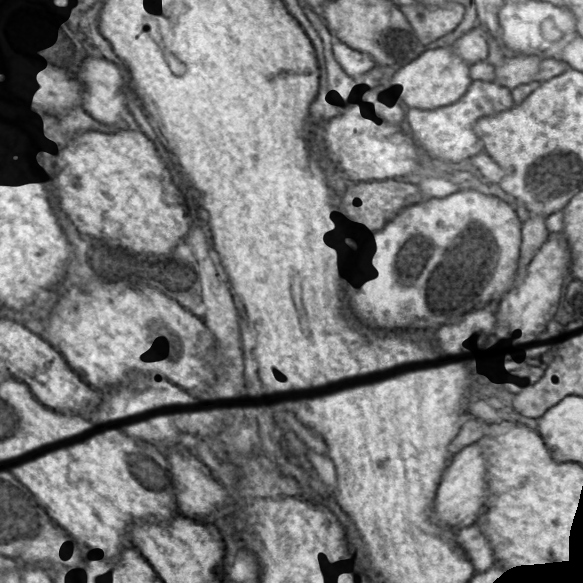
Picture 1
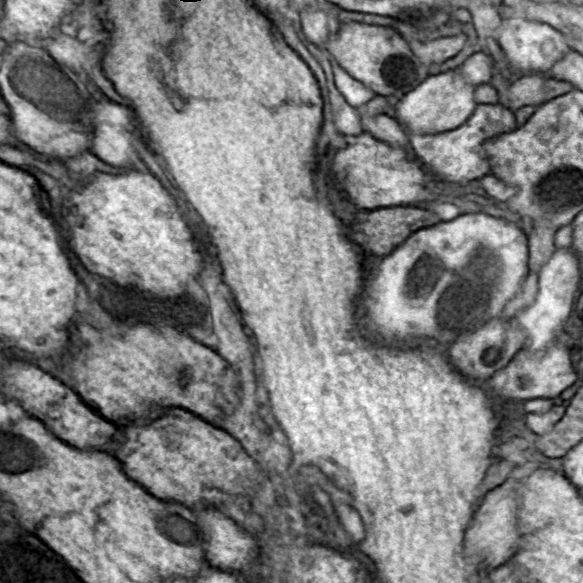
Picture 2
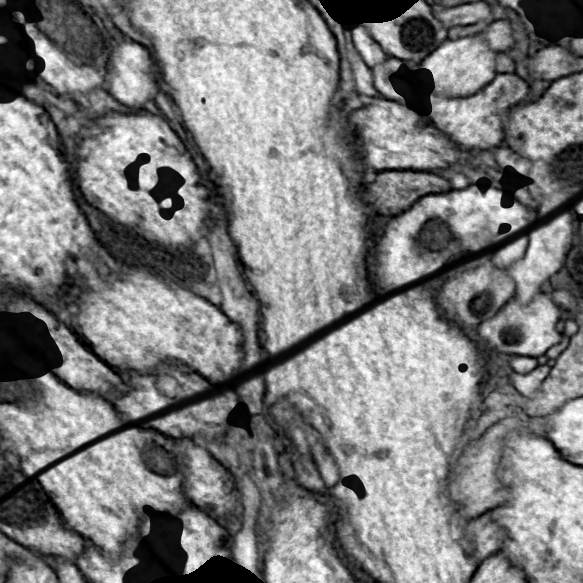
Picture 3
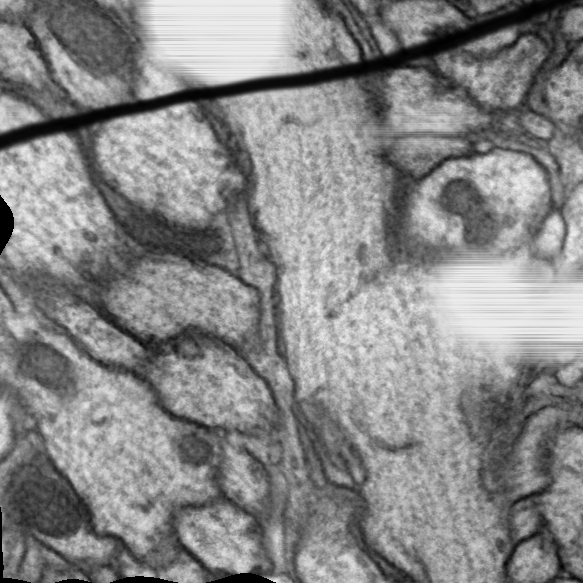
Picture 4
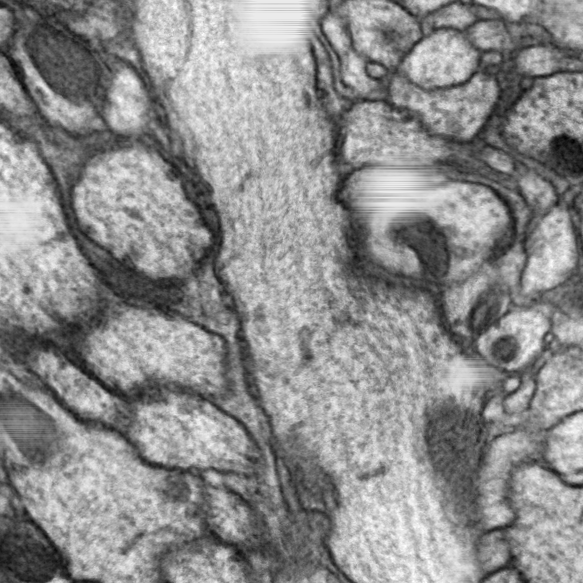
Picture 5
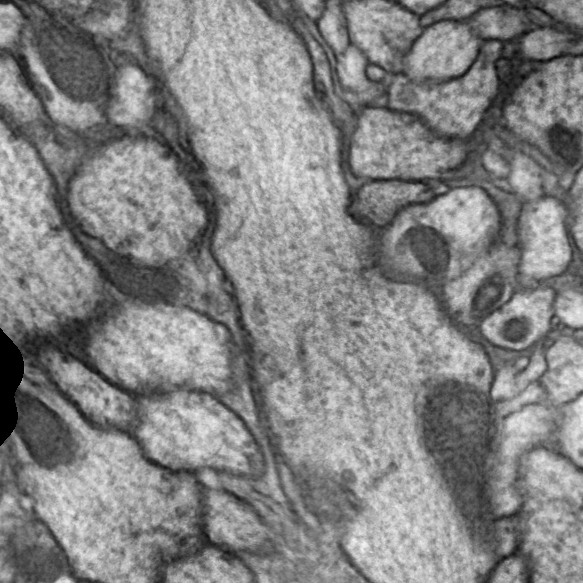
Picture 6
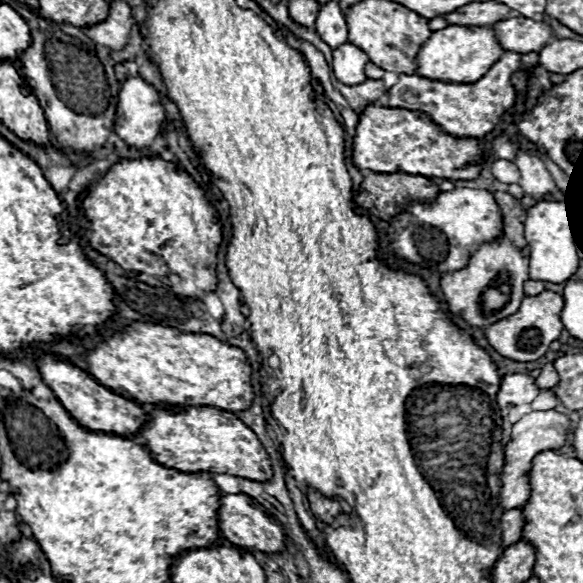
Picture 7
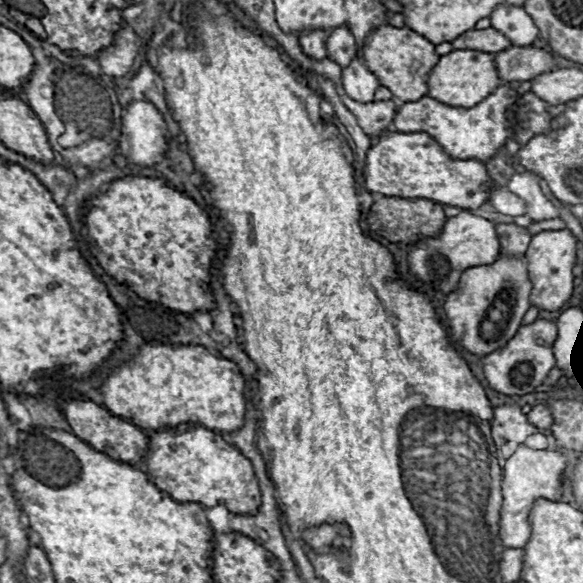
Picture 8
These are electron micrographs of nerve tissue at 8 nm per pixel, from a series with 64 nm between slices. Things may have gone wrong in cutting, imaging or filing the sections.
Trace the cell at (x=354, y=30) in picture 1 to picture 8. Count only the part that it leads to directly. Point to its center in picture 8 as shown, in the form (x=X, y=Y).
(x=401, y=58)

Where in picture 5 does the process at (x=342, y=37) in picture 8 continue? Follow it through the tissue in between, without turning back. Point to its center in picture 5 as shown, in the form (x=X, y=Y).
(x=333, y=27)

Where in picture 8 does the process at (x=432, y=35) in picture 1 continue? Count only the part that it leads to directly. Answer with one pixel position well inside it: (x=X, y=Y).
(x=486, y=41)

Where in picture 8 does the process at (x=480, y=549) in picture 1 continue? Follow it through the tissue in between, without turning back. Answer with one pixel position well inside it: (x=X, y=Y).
(x=513, y=560)

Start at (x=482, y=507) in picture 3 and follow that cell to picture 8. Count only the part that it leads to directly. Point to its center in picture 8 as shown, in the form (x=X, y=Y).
(x=530, y=475)

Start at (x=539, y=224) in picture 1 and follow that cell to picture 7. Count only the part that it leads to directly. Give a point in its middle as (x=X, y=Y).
(x=537, y=182)

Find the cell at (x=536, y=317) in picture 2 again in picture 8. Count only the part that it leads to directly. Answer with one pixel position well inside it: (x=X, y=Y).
(x=552, y=254)

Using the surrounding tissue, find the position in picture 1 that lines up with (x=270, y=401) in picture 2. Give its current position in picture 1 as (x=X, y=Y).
(x=259, y=381)

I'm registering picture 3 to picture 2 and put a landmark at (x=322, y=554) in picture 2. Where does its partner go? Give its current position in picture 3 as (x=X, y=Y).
(x=295, y=495)

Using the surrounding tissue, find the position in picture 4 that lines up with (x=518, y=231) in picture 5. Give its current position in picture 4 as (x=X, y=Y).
(x=554, y=198)

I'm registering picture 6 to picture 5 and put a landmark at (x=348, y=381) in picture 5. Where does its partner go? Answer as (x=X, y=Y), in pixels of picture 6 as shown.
(x=342, y=376)

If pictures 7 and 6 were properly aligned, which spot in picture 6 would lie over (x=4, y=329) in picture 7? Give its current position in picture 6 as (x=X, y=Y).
(x=13, y=328)

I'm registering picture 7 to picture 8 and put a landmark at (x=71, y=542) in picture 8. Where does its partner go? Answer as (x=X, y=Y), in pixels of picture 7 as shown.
(x=71, y=537)

